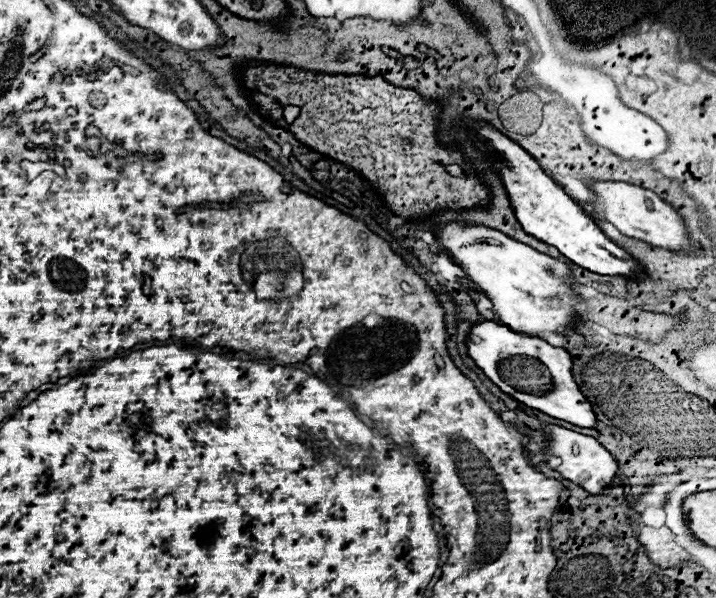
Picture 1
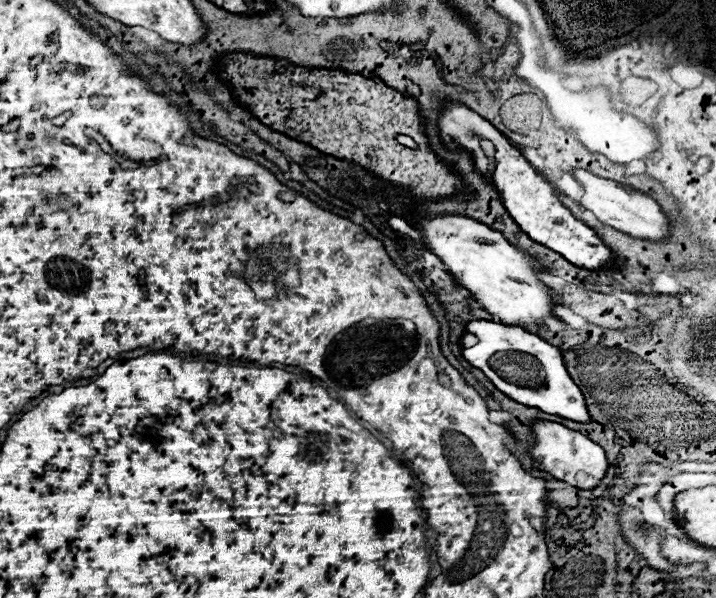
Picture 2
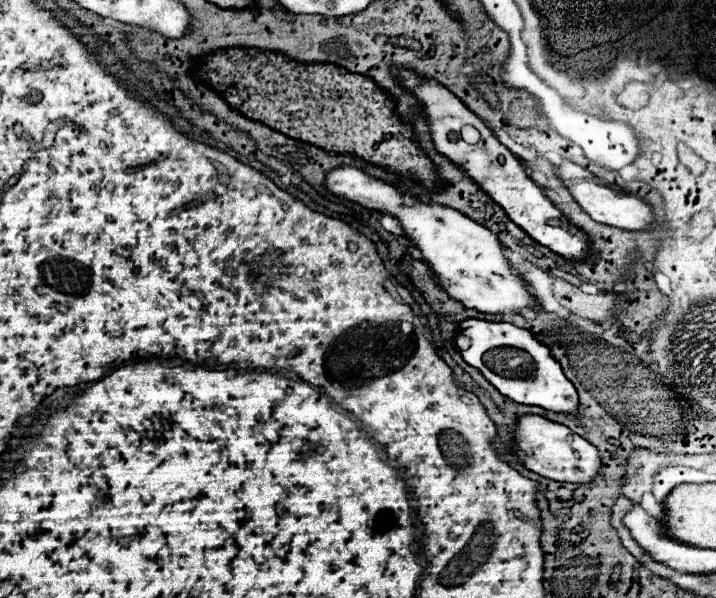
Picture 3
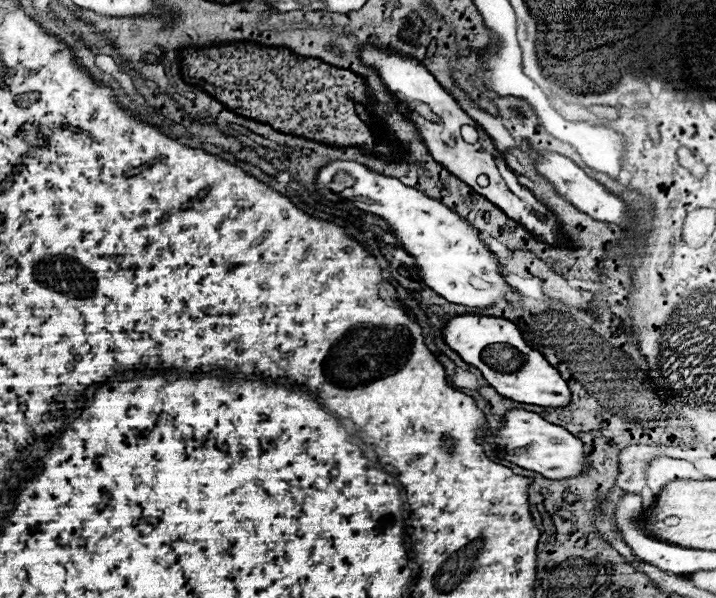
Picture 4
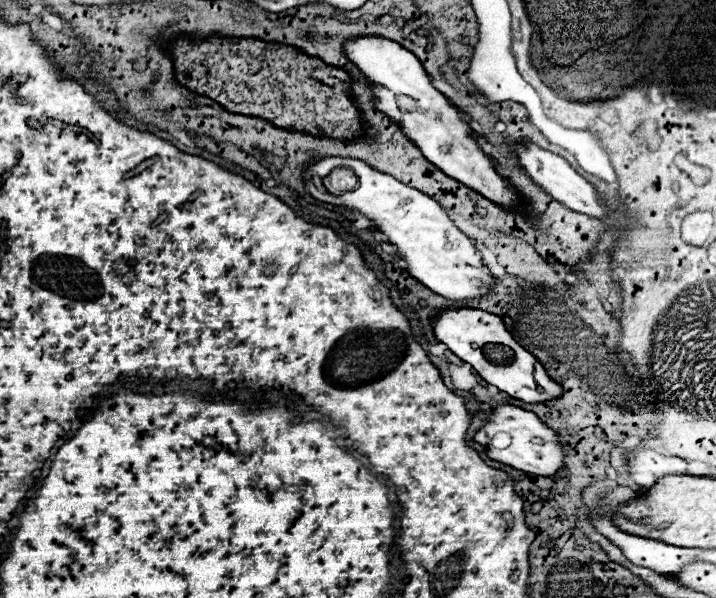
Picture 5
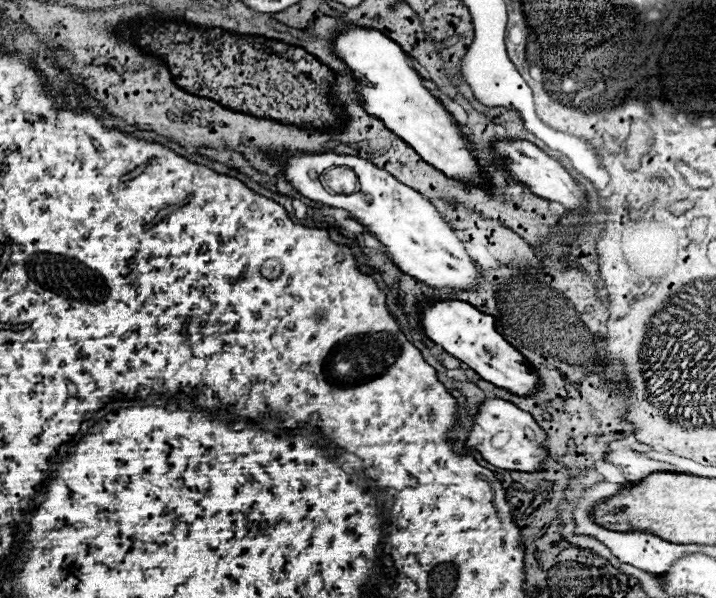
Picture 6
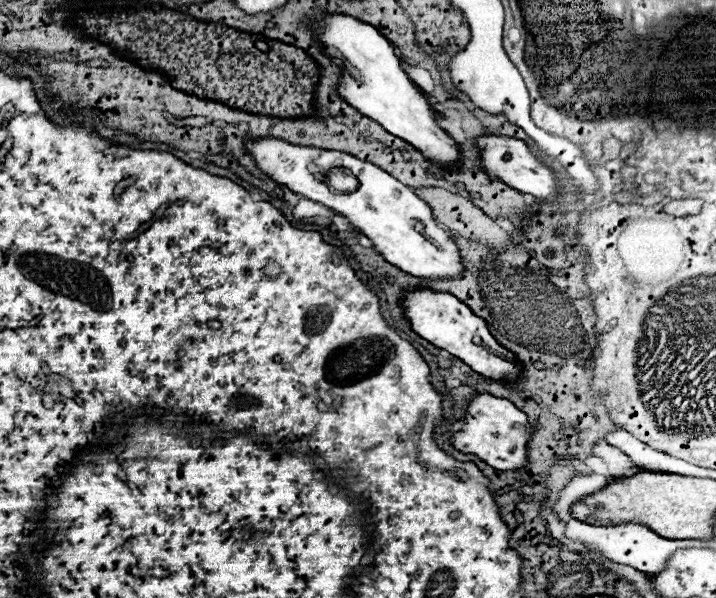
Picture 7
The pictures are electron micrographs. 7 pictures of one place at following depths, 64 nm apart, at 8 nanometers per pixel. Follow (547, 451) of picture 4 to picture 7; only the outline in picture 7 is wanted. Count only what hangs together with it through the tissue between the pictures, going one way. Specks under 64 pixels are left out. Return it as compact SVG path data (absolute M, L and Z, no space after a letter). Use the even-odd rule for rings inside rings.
M476 394L470 400L466 422L462 430L454 434L452 444L464 454L476 454L496 470L518 470L528 464L528 442L532 434L534 428L530 426L528 416L510 400L496 398L492 394Z

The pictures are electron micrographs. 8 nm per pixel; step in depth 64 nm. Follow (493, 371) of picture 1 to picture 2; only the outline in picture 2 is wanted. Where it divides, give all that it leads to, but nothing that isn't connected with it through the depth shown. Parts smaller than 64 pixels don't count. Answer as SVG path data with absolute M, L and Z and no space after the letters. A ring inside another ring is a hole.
M474 320L466 326L466 330L468 334L474 334L478 342L464 352L464 358L472 366L480 368L486 374L486 378L508 398L566 420L582 424L590 422L584 396L566 372L564 356L556 346L544 342L536 334L530 334L522 328L490 320Z

